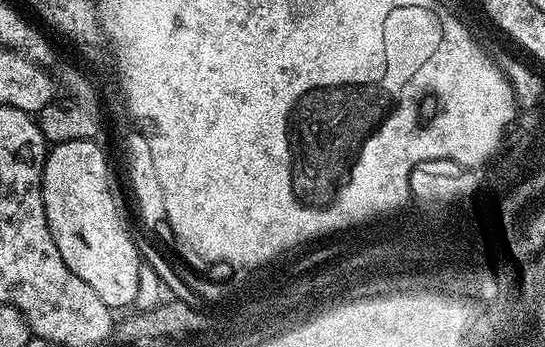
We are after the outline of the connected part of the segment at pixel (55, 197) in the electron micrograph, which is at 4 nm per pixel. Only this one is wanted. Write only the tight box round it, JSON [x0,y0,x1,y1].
[40,138,142,308]

